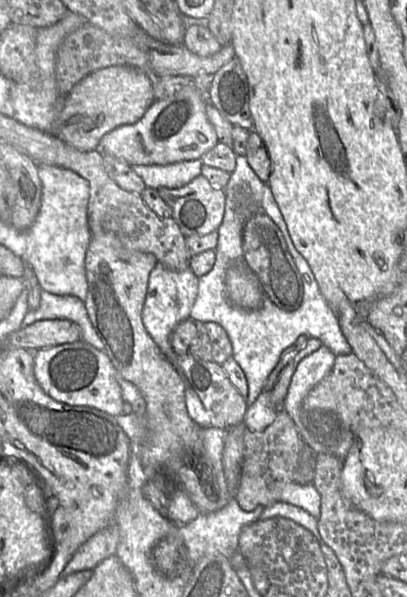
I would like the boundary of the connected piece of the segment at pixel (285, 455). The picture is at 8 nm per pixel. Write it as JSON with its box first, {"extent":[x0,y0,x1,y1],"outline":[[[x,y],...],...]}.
{"extent":[235,408,305,511],"outline":[[[280,408],[274,422],[263,431],[245,431],[244,445],[241,476],[235,498],[242,509],[253,511],[280,501],[283,488],[295,482],[294,474],[305,442],[289,414]]]}

